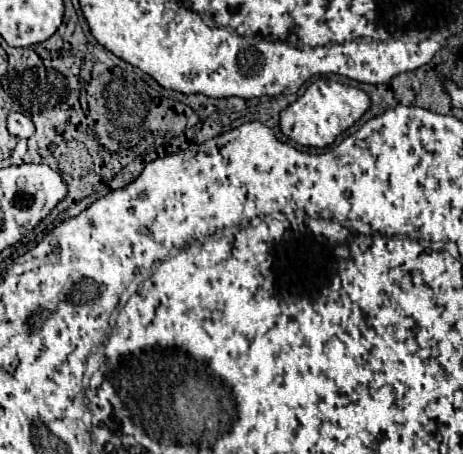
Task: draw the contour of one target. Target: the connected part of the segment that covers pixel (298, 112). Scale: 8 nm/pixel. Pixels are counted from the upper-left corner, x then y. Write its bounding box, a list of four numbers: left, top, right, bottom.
[280,78,370,148]

